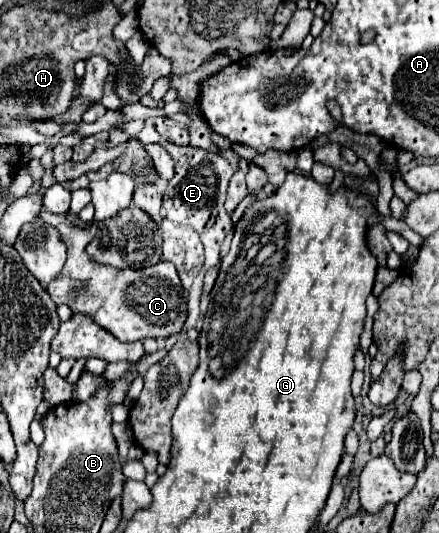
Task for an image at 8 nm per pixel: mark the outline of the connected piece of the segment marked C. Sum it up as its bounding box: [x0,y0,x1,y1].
[41,210,187,342]

